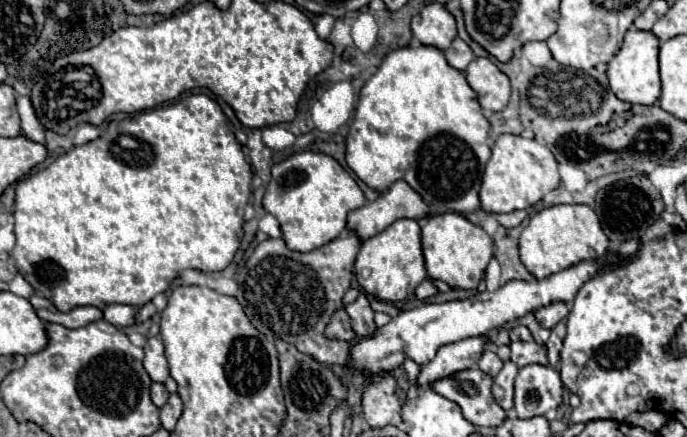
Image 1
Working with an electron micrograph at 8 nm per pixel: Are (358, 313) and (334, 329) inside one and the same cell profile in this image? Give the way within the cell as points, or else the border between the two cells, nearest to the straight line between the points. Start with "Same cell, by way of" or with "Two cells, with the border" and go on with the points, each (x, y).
Two cells, with the border (345, 308), (345, 311), (347, 312), (347, 315), (349, 316), (351, 322), (352, 330), (355, 332), (356, 335), (355, 339)

